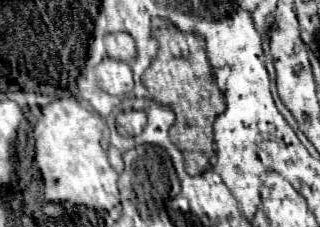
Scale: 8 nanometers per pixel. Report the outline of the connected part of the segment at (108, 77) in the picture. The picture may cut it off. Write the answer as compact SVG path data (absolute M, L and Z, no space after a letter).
M103 58L95 68L95 76L97 84L113 96L127 96L133 90L133 68L129 62Z

